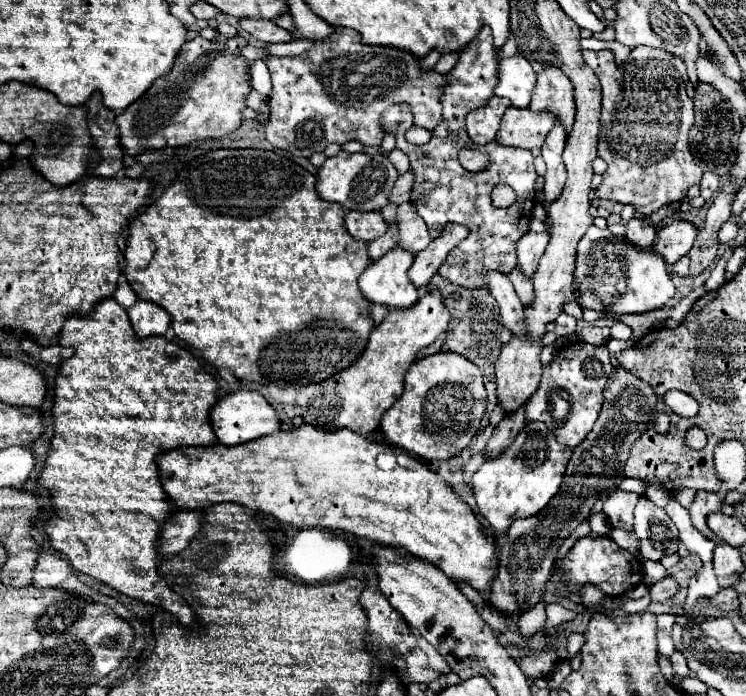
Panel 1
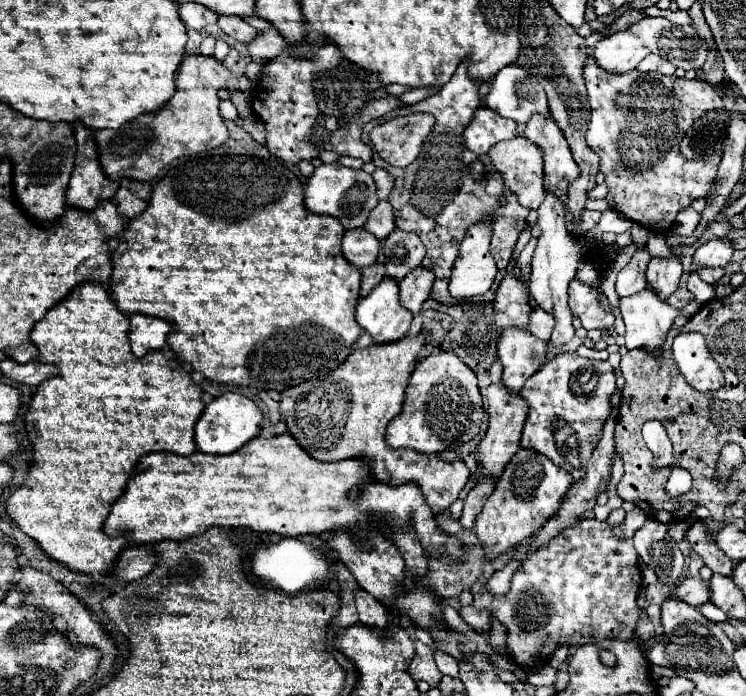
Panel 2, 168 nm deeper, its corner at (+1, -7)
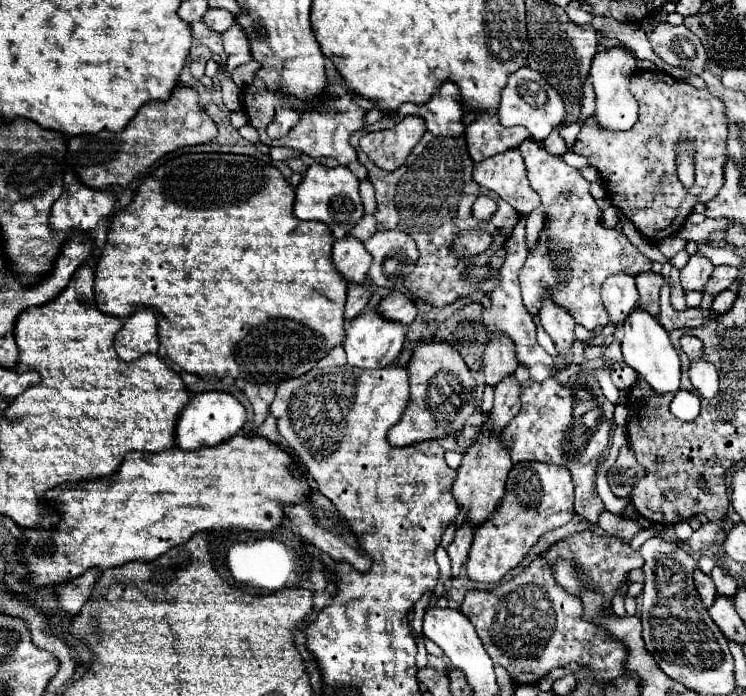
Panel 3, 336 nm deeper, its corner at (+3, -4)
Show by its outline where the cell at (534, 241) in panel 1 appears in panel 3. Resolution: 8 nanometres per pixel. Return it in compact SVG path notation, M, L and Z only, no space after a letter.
M497 333L497 337L493 337L485 347L483 365L485 365L485 385L495 387L505 377L513 375L517 369L517 361L513 357L513 343Z

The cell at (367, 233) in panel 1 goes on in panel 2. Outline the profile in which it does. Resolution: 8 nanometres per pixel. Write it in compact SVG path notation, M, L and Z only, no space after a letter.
M365 228L347 230L343 236L343 256L357 268L375 264L379 250L381 250L381 240L375 238Z

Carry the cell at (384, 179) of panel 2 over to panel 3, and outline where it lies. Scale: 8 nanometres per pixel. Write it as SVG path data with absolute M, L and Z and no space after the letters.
M367 179L361 181L359 193L361 193L361 201L363 201L365 213L375 213L375 209L377 209L377 205L375 205L375 189Z

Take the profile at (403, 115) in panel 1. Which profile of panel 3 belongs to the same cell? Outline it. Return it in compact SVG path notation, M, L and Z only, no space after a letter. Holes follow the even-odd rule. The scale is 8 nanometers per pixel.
M443 83L437 91L439 99L431 99L425 105L413 105L405 103L401 107L401 117L407 115L419 115L425 119L427 131L419 145L411 151L407 161L393 173L381 173L381 169L371 163L369 159L359 159L359 163L367 169L367 179L375 187L377 197L377 231L397 229L403 233L409 233L419 249L419 261L417 269L409 275L411 283L405 283L405 287L419 299L427 301L433 307L445 307L453 303L459 297L467 297L477 291L477 283L483 281L483 273L487 269L489 257L503 247L505 237L513 231L513 225L517 223L519 213L509 207L501 197L497 197L497 211L493 213L491 221L475 221L471 215L471 207L479 195L489 195L487 189L477 187L471 179L473 161L467 153L465 137L463 137L463 105L459 97L459 89L451 83ZM465 229L483 229L493 235L493 245L485 253L485 257L473 257L471 267L465 269L469 259L457 259L451 257L449 243Z

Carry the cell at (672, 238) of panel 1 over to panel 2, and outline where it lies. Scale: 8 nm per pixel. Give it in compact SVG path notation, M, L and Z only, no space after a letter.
M677 254L669 256L669 258L659 258L653 256L647 268L647 282L649 286L659 292L659 296L667 298L669 294L673 294L679 286L679 278L681 278L683 266Z

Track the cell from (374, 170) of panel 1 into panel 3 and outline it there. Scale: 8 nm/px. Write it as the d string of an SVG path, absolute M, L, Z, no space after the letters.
M311 165L307 173L303 175L303 181L299 183L295 191L295 205L293 215L301 221L321 221L325 223L335 239L343 239L349 235L349 229L357 225L357 221L363 217L363 205L359 197L359 181L347 167L323 167L323 165Z

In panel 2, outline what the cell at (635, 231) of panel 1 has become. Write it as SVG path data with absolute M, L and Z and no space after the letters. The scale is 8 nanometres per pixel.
M637 248L629 264L619 272L617 276L617 294L619 296L631 296L647 286L645 270L651 260L651 254L647 248Z

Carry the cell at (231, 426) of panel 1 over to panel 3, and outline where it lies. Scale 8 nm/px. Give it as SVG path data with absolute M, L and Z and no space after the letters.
M205 391L191 397L191 401L181 409L177 423L175 423L175 445L185 451L195 451L201 447L219 445L233 437L247 421L245 407L231 395L221 391Z

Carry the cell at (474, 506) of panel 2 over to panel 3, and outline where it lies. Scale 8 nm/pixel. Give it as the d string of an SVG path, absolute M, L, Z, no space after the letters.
M457 529L453 543L449 545L447 553L451 559L451 577L457 579L461 575L461 567L467 561L469 549L471 549L471 541L473 541L473 533L469 533L469 529Z

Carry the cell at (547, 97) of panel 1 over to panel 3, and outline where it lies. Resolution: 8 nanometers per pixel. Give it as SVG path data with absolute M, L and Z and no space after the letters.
M533 139L521 143L519 151L527 167L527 179L533 191L539 193L547 219L519 275L525 307L531 315L539 315L545 293L553 293L553 303L563 307L577 325L589 331L605 327L609 315L599 295L603 281L615 273L639 275L651 271L651 261L621 231L603 225L603 211L589 193L589 181L569 167L563 157L549 155Z

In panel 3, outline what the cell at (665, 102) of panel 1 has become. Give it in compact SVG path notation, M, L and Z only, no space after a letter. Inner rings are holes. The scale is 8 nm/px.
M639 71L631 77L631 93L639 103L639 121L633 129L625 133L605 133L603 129L597 129L593 125L593 117L585 121L579 139L575 143L575 153L589 159L589 165L593 165L609 195L611 201L631 219L633 225L637 225L639 233L645 235L649 241L661 241L665 237L675 235L687 217L691 215L695 203L707 203L715 197L717 189L723 185L723 167L725 167L725 141L727 141L727 125L723 115L723 105L717 101L707 89L695 89L685 81L673 79L665 73L657 71ZM689 139L695 143L697 159L695 159L695 183L693 187L683 187L677 179L675 171L675 143Z

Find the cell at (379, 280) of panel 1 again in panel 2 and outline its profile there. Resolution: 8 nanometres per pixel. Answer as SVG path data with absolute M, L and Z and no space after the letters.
M385 276L357 304L357 322L375 342L395 342L409 332L413 314L399 300L399 282Z

